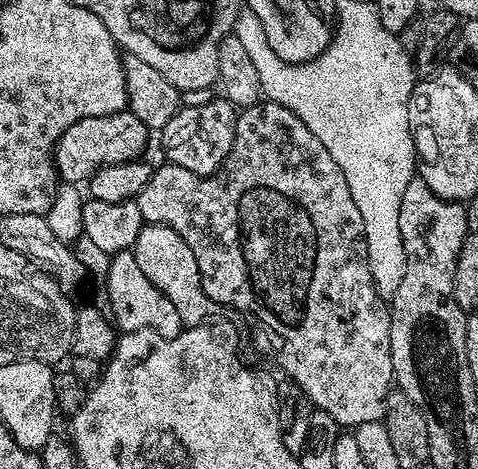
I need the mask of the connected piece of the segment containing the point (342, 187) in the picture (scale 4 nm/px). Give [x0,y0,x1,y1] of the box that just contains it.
[136,100,395,428]

